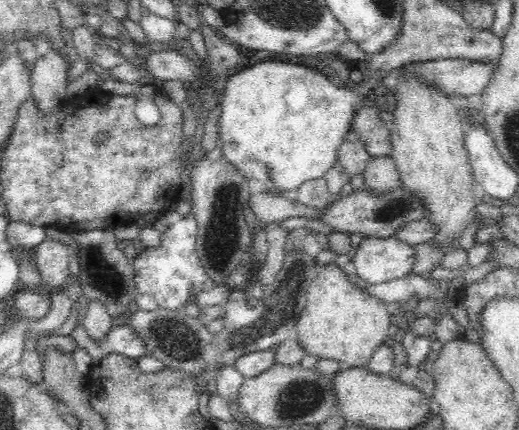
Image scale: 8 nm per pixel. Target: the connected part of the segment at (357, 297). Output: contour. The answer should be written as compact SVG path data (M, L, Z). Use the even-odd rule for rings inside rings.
M324 265L317 269L317 277L310 282L307 289L307 304L300 313L295 325L294 337L299 341L300 347L304 349L304 355L317 355L322 359L333 359L338 362L340 370L350 368L366 368L374 350L383 344L383 338L387 334L390 325L388 317L390 306L378 300L358 286L354 286L348 277L336 265Z

